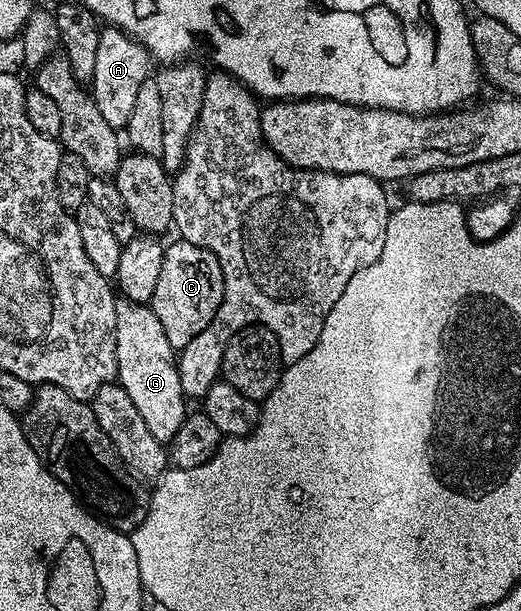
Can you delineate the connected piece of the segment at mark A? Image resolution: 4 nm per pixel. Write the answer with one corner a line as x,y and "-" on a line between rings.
106,25
102,29
99,49
95,52
95,72
91,79
91,93
99,106
99,112
113,129
123,130
129,123
139,88
143,85
143,80
151,76
149,62
151,63
151,55
143,43
137,42
130,34
115,26

